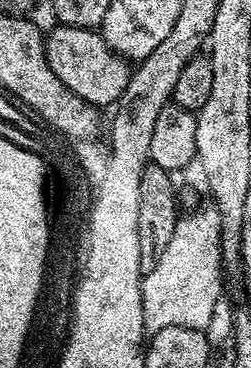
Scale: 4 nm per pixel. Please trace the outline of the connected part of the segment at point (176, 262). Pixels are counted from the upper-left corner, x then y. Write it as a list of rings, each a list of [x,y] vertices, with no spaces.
[[[213,209],[194,210],[191,214],[183,213],[179,217],[176,228],[172,232],[172,240],[168,240],[168,244],[162,247],[157,260],[154,262],[154,267],[151,270],[145,271],[142,276],[142,308],[144,310],[144,324],[147,331],[153,332],[155,330],[163,330],[169,326],[183,326],[184,328],[192,328],[193,330],[205,331],[208,320],[212,320],[212,312],[216,308],[216,300],[223,293],[222,280],[219,275],[224,272],[224,263],[222,260],[222,253],[218,247],[220,240],[220,216]]]

